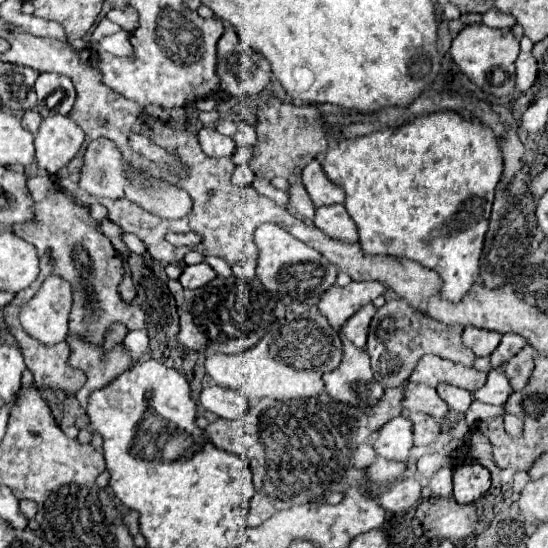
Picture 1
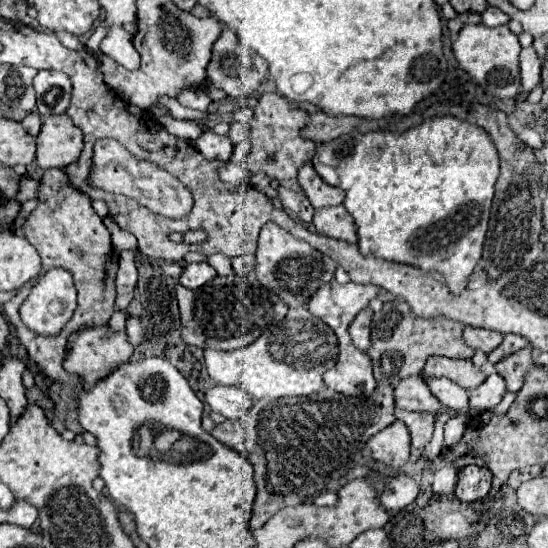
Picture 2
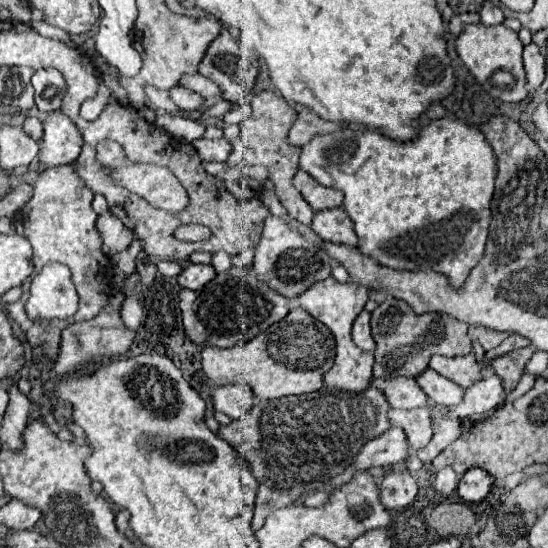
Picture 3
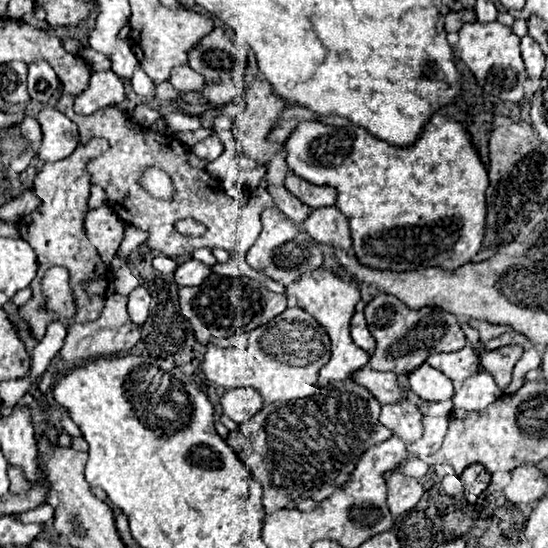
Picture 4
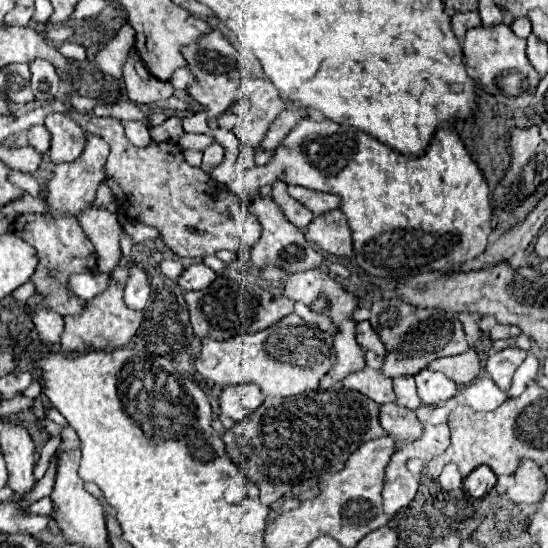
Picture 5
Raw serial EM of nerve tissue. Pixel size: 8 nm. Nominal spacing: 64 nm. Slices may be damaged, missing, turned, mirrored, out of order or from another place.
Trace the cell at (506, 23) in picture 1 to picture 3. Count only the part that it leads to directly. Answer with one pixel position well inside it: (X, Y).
(491, 15)

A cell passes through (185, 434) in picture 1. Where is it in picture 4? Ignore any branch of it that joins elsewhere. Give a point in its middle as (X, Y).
(190, 501)

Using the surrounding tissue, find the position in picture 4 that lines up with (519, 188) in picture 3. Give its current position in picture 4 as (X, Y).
(514, 185)

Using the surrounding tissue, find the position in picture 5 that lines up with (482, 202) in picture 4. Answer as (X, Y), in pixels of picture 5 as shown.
(487, 205)

